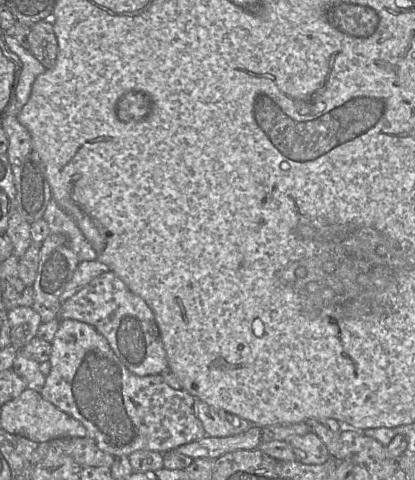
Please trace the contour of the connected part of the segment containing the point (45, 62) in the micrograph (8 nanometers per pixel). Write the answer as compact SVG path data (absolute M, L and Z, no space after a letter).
M42 20L31 26L29 43L29 51L46 69L55 65L58 41L51 20Z

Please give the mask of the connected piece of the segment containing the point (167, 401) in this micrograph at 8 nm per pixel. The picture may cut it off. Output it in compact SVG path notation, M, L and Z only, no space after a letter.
M73 319L60 320L48 360L51 370L39 392L61 411L78 420L98 448L117 456L147 450L166 453L207 436L195 415L195 397L171 388L160 374L137 376L115 355L93 326Z

